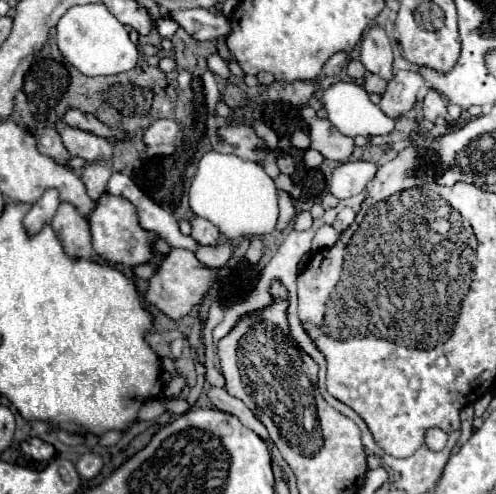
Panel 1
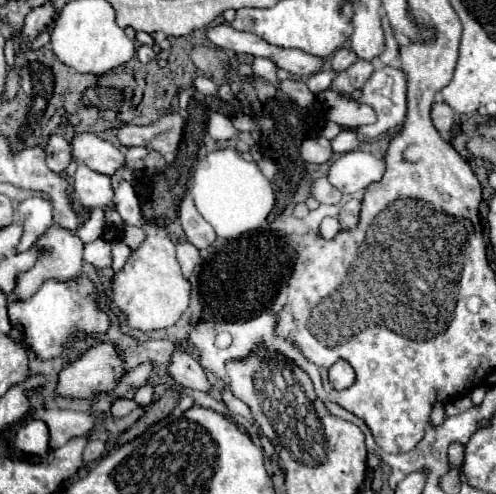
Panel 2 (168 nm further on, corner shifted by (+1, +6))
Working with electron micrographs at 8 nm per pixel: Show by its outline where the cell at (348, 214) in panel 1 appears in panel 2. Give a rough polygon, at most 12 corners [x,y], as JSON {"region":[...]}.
{"region":[[348,200],[338,214],[342,230],[354,230],[360,200]]}

